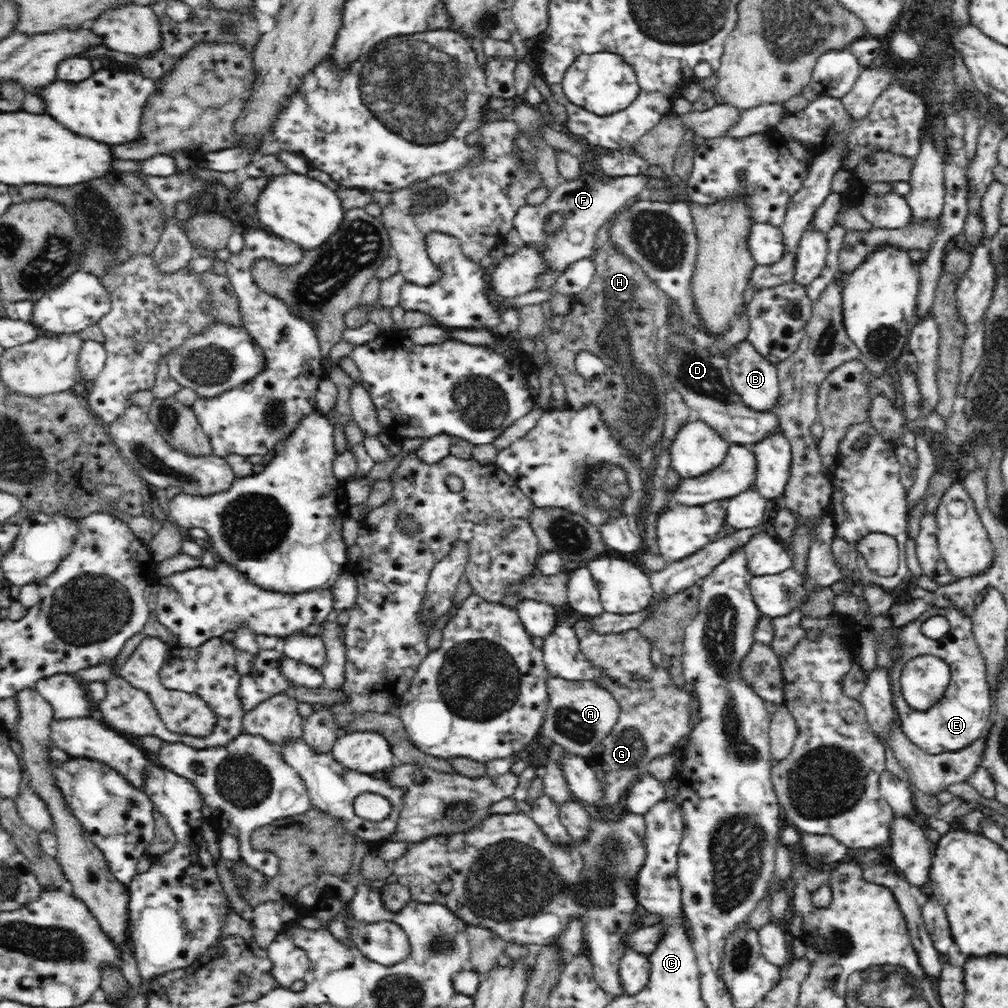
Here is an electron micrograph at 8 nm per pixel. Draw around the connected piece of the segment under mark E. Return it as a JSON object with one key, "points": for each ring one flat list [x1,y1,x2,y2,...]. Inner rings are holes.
{"points":[[928,608,928,611,912,622,899,628,891,653,893,665,888,669,890,689,892,689,892,704,898,716,900,729,906,737,927,754,954,752,967,748,978,737,986,735,992,721,993,698,990,695,989,679,986,674,985,655,978,648,972,632,970,615,957,608],[931,615,940,615,947,618,950,629,938,639,926,637,920,626],[931,654,937,656,950,666,951,679,944,698,932,704,928,710,912,708,902,696,899,678,904,664,916,656]]}

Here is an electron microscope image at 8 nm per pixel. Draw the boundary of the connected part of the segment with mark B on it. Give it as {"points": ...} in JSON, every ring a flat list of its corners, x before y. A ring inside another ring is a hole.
{"points":[[748,340,740,341,734,345,727,352,726,359,728,359,728,368,734,391,742,397,743,404,748,409,755,410,758,413,770,411,772,406,778,402,778,396,780,396,780,386,775,364,764,358]]}

